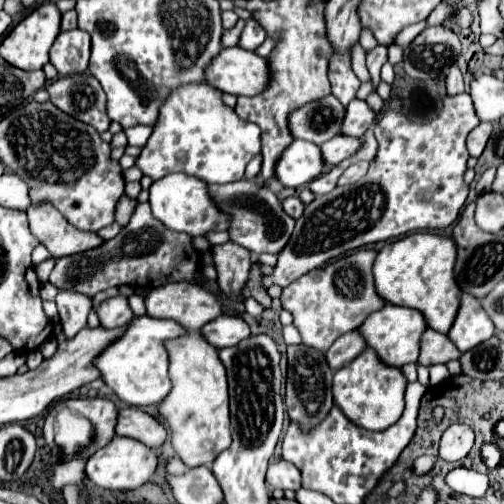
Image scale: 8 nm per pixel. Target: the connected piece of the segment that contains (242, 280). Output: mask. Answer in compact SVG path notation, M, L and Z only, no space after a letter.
M231 241L215 245L211 253L213 253L213 265L219 275L217 277L219 289L223 289L227 295L239 295L239 291L245 287L249 279L251 253Z

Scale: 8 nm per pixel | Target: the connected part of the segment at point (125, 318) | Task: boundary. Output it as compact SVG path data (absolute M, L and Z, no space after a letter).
M115 295L105 299L99 309L97 315L101 319L103 327L119 327L119 325L127 325L133 319L133 311L129 307L129 301L125 295Z

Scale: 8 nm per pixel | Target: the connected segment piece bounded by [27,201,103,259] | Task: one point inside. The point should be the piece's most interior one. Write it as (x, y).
(48, 225)

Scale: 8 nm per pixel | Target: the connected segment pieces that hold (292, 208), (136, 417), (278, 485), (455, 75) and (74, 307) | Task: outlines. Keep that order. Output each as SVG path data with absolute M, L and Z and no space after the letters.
M287 197L287 199L283 201L283 209L285 209L285 213L291 215L293 219L299 219L299 217L303 215L305 205L303 205L303 201L299 201L299 197Z
M127 407L127 409L119 411L119 421L117 421L115 433L123 435L123 437L133 437L151 449L161 447L167 439L165 425L159 423L153 415L141 411L137 407Z
M279 459L279 461L269 465L269 469L267 469L267 483L273 489L299 491L301 489L301 473L299 473L299 469L293 463Z
M453 65L449 75L447 75L447 95L459 95L463 93L463 77L461 77L461 71Z
M61 291L55 299L59 307L59 319L63 325L65 337L75 337L83 327L87 327L87 315L89 315L89 297L81 293Z

